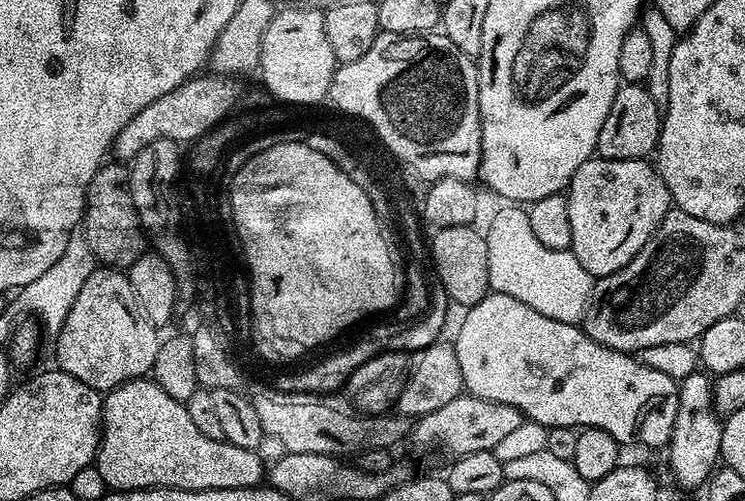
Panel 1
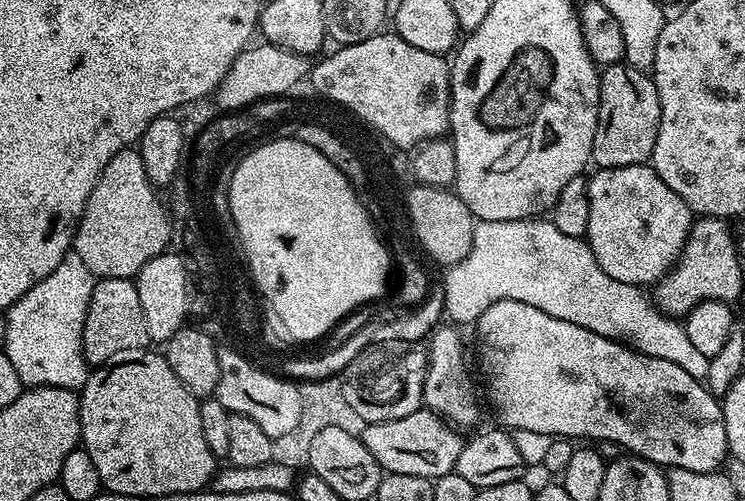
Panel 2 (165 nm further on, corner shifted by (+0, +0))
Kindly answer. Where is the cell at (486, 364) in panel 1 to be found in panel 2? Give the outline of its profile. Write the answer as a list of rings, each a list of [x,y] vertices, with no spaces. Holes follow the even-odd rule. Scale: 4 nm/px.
[[[503,300],[494,302],[474,325],[476,336],[480,339],[480,372],[484,375],[484,384],[488,387],[488,396],[496,407],[496,412],[501,416],[503,427],[511,430],[521,428],[522,430],[534,430],[538,434],[546,434],[553,438],[577,438],[585,436],[585,441],[609,440],[612,444],[624,448],[625,453],[641,456],[652,464],[658,464],[661,468],[669,470],[681,467],[684,470],[715,472],[721,467],[719,465],[725,459],[729,459],[728,439],[726,438],[726,422],[724,421],[724,410],[721,401],[708,391],[707,387],[699,379],[686,374],[674,362],[666,362],[666,358],[650,358],[646,354],[636,352],[626,344],[618,340],[611,340],[602,334],[594,334],[582,326],[574,326],[574,322],[562,322],[558,318],[550,318],[550,314],[542,314],[538,306],[526,306],[526,302],[514,302]]]

